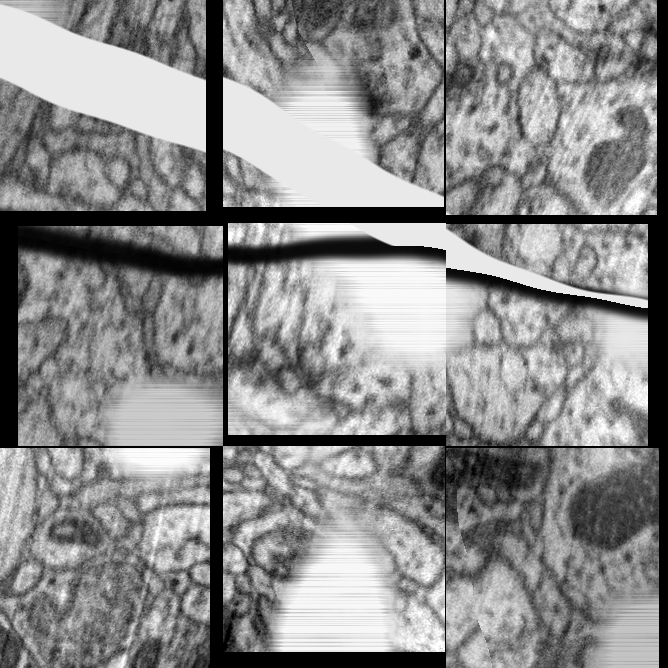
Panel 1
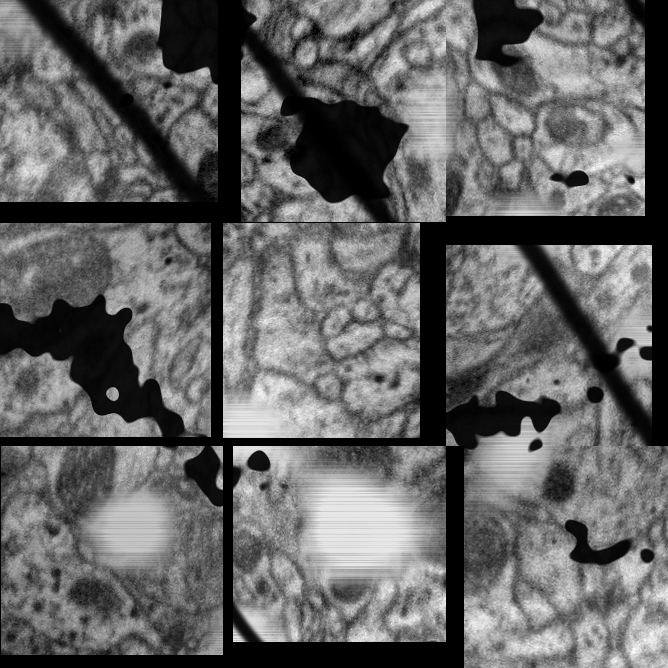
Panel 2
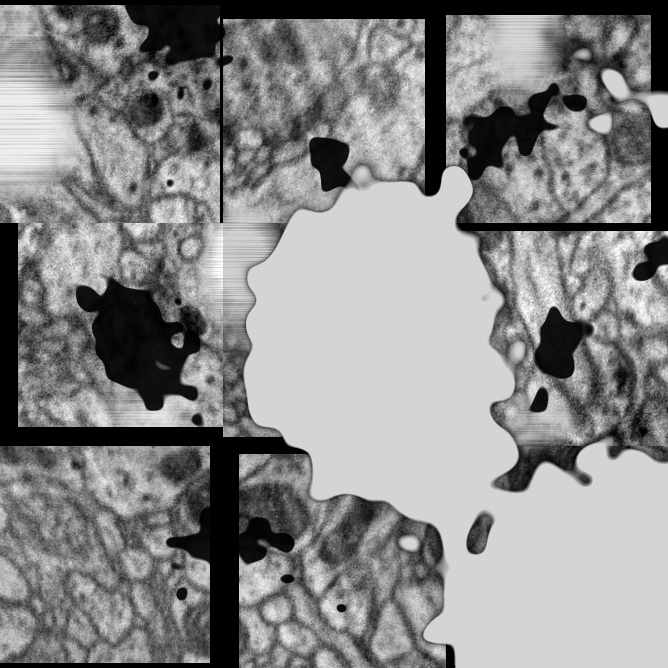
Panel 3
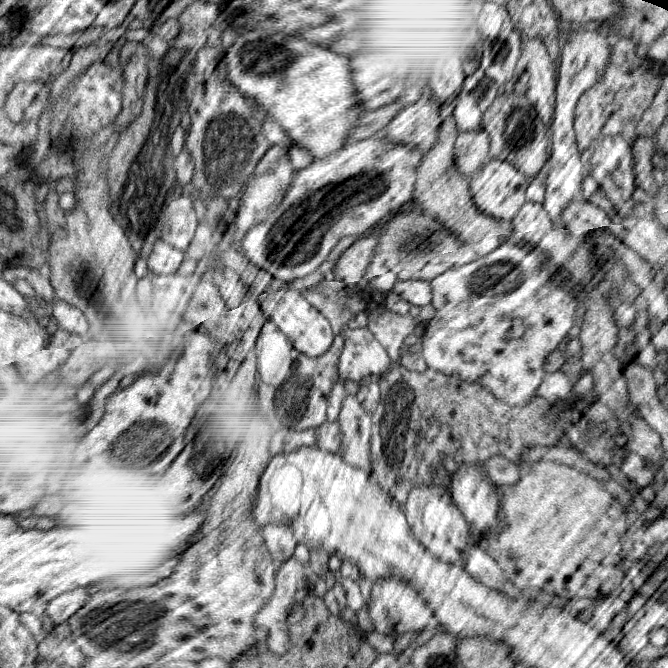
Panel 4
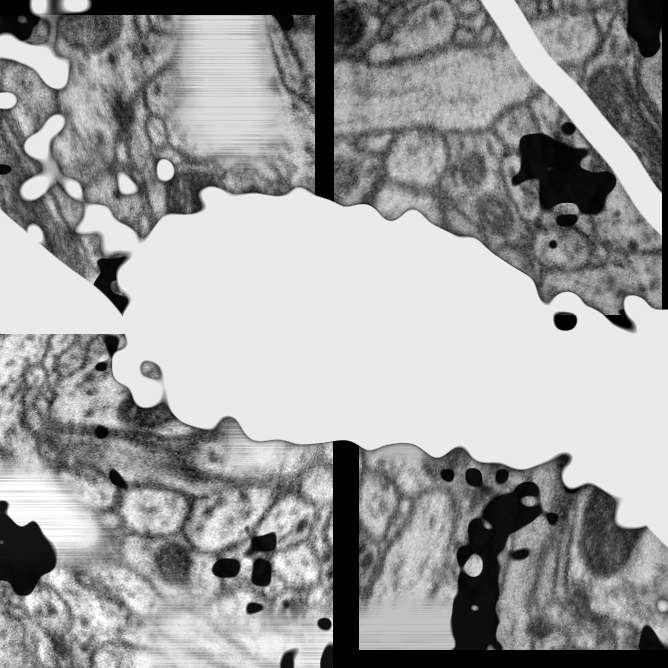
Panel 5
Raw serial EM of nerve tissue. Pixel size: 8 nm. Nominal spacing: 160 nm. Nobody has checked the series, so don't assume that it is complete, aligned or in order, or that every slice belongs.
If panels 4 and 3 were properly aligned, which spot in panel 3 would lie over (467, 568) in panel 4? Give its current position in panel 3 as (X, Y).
(136, 204)

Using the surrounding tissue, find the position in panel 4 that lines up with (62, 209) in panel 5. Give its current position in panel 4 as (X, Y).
(255, 325)

